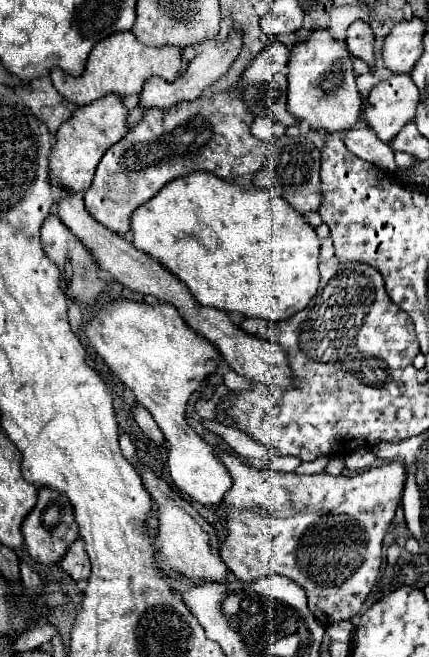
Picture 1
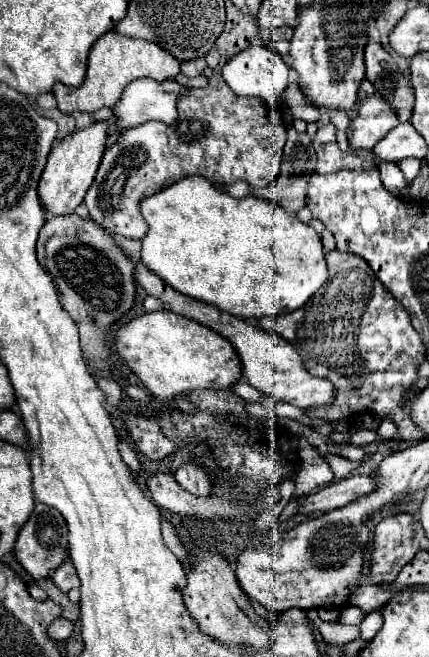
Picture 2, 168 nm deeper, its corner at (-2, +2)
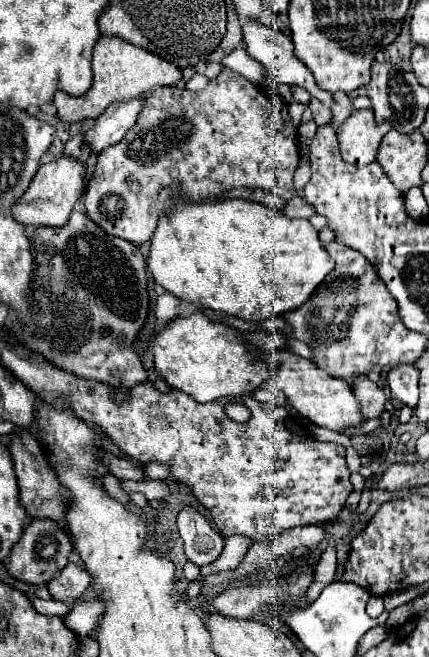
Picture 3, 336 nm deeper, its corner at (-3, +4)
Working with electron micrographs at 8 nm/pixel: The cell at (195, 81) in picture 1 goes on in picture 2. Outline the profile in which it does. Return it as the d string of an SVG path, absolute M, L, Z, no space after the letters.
M136 79L124 89L120 103L114 107L118 117L118 129L130 129L146 121L164 121L172 125L176 121L176 101L188 87L176 79L156 81L156 79Z

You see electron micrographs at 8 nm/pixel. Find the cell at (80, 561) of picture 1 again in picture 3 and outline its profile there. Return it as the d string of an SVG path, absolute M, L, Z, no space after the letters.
M69 563L59 575L55 575L49 581L47 589L53 599L69 603L69 607L71 607L89 589L89 585L91 585L89 573L81 565Z

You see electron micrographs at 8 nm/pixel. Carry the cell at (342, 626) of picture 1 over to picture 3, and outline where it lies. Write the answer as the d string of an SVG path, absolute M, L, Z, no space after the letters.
M371 596L366 605L367 614L372 618L378 618L384 610L383 598Z

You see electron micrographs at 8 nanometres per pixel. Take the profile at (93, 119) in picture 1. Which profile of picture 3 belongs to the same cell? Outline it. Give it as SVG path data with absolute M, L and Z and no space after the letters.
M65 155L41 165L37 169L37 175L33 177L29 189L25 191L25 195L21 195L17 199L17 203L11 207L17 223L21 223L25 227L29 227L29 225L33 225L33 227L49 227L49 225L61 227L61 225L65 225L75 203L85 193L83 173L85 173L85 165L71 157L65 157Z

